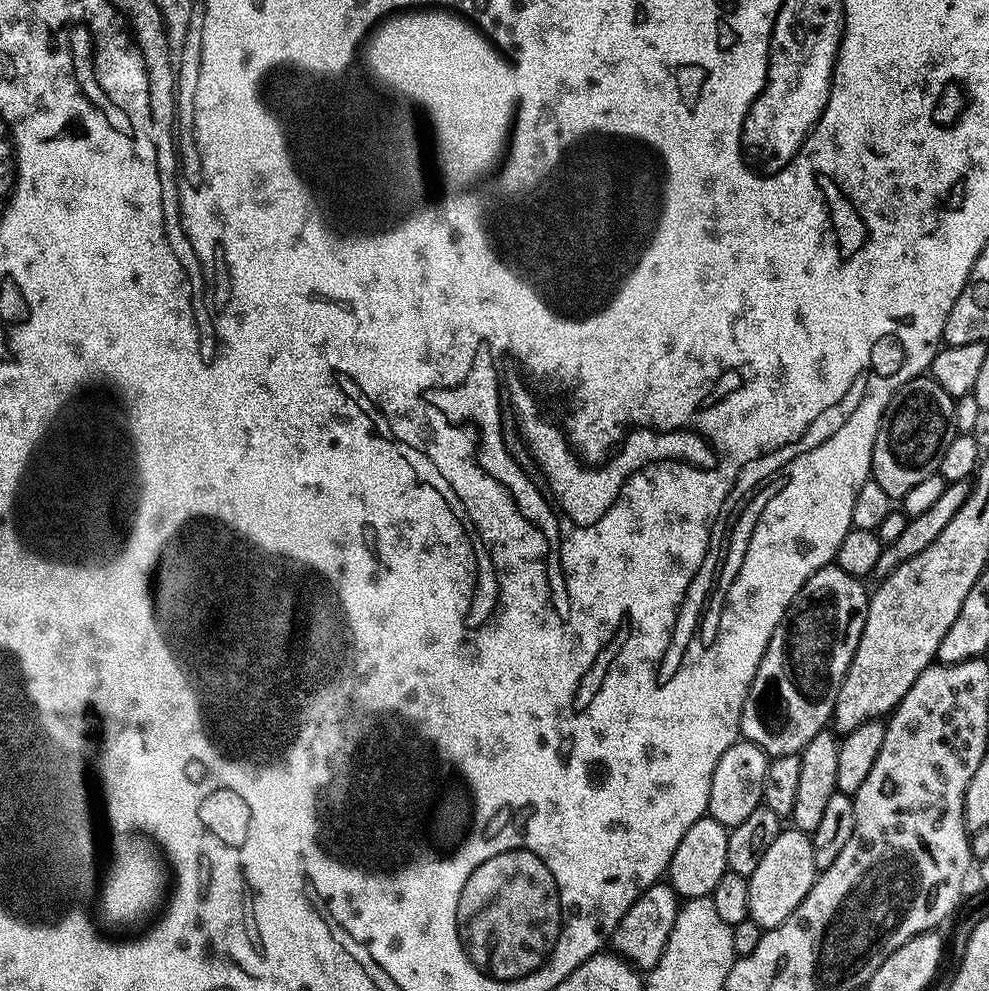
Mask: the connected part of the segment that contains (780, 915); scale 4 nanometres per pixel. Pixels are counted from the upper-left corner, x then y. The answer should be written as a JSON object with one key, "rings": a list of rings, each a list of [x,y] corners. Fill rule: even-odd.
{"rings":[[[793,826],[782,830],[778,838],[774,838],[770,850],[762,854],[762,862],[758,862],[758,870],[754,870],[754,874],[748,877],[750,919],[763,930],[778,926],[803,902],[808,891],[812,889],[817,875],[809,833],[799,832]]]}

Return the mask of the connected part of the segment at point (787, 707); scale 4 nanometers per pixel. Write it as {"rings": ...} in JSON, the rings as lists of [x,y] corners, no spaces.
{"rings":[[[835,562],[827,564],[825,568],[818,569],[815,574],[804,583],[802,590],[798,590],[794,602],[788,607],[788,613],[784,615],[782,622],[774,630],[774,634],[766,646],[766,654],[762,654],[762,662],[754,674],[754,682],[750,686],[748,697],[744,703],[744,709],[740,715],[740,730],[743,739],[749,740],[752,744],[756,744],[762,751],[767,752],[769,757],[800,754],[816,734],[825,731],[825,729],[829,727],[835,710],[835,699],[838,698],[838,690],[846,678],[848,667],[854,658],[854,650],[858,650],[858,642],[862,638],[862,630],[866,626],[870,592],[869,589],[864,589],[864,584],[865,581],[861,579],[861,577],[846,574],[846,570],[842,570]]]}

